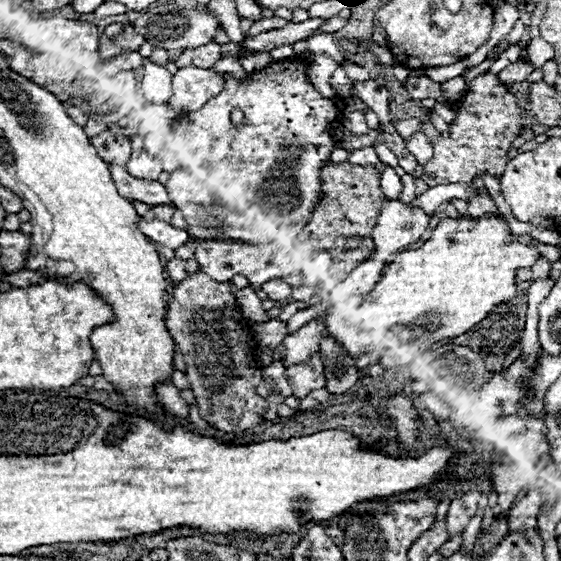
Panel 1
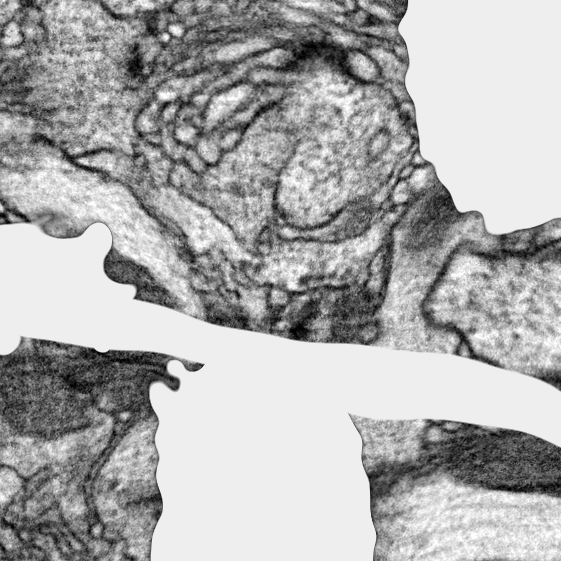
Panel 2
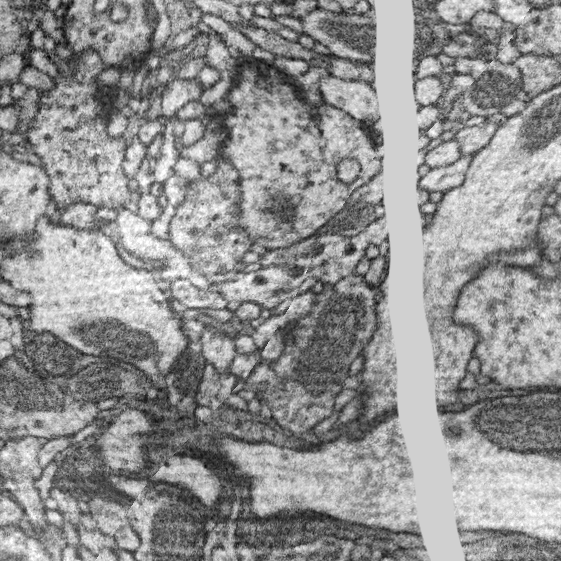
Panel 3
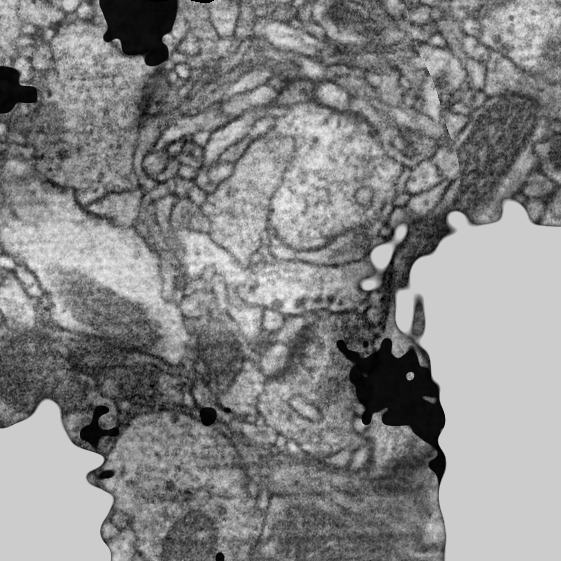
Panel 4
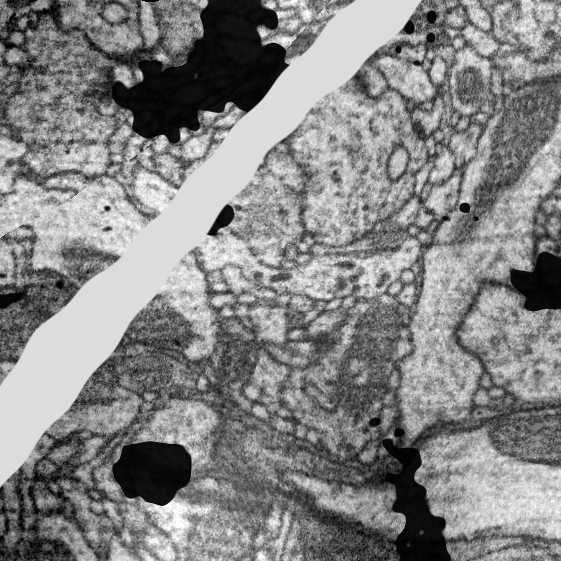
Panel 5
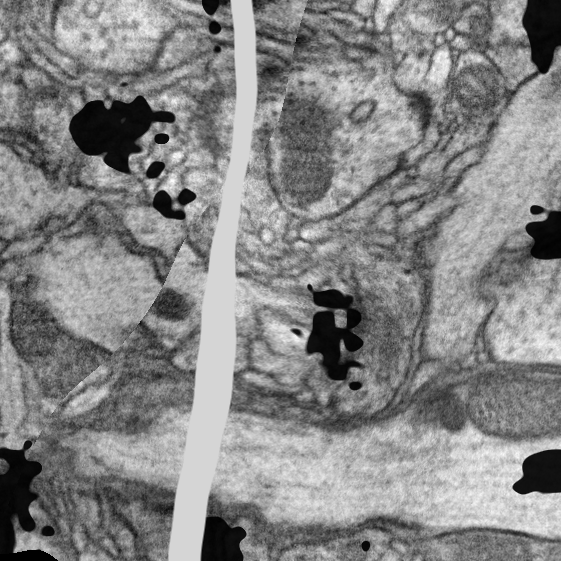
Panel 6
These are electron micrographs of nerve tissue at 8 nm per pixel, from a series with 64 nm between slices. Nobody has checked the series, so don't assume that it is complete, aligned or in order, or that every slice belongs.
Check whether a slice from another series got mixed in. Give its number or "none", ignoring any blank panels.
none

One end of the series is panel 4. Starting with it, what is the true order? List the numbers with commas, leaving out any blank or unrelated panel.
4, 2, 5, 3, 1, 6

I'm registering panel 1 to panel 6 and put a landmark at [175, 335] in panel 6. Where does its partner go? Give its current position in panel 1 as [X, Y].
[355, 354]

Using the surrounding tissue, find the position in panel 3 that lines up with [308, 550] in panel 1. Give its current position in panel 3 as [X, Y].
[228, 549]

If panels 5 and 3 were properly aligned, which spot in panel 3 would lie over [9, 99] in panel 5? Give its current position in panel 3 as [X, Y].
[26, 121]

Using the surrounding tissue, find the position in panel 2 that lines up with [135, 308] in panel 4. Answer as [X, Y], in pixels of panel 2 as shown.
[141, 271]

